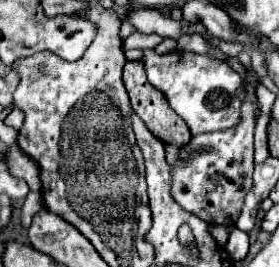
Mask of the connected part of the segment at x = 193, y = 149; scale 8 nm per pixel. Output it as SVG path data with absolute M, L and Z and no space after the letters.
M249 72L249 80L245 82L247 100L241 108L241 122L223 132L205 132L193 136L185 146L179 146L179 166L171 168L171 196L173 200L199 216L207 224L225 224L233 226L243 208L243 198L247 190L251 190L253 176L253 130L255 130L255 88L257 80Z

